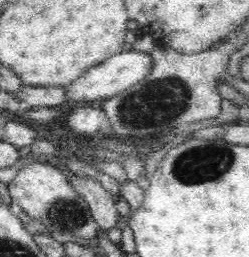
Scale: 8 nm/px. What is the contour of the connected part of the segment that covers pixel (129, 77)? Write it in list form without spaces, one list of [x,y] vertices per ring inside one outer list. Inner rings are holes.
[[[133,49],[123,50],[121,53],[112,55],[103,63],[88,69],[77,79],[65,86],[66,100],[70,102],[105,100],[126,91],[134,83],[140,82],[149,75],[153,67],[153,58],[149,57],[149,52],[139,52]]]

